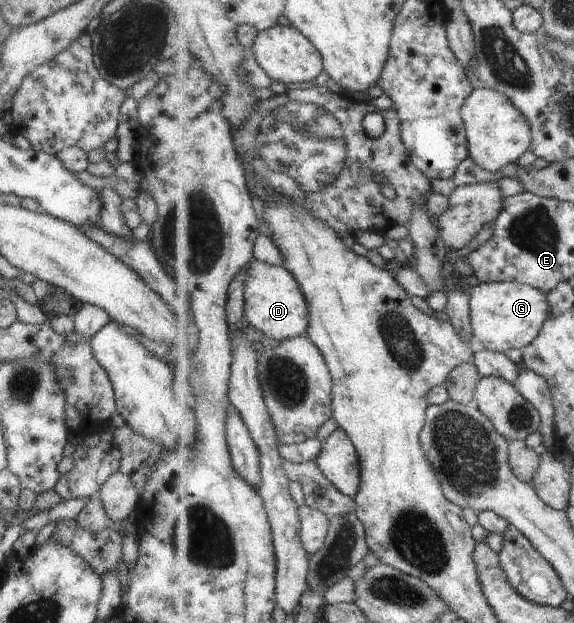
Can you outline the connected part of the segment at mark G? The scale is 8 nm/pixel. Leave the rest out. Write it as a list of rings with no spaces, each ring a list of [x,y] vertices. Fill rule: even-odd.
[[[480,283],[468,290],[471,323],[476,338],[489,351],[510,350],[531,345],[550,316],[550,303],[544,291],[520,283]]]

